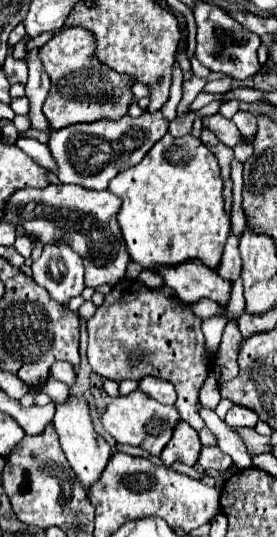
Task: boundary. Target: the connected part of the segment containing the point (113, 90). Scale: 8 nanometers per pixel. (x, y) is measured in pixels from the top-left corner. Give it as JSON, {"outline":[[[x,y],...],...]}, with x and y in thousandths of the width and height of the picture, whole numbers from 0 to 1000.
{"outline":[[[249,52],[213,60],[162,86],[148,86],[141,104],[184,145],[184,175],[170,175],[155,212],[170,212],[170,227],[184,227],[191,242],[285,227],[350,227],[372,220],[430,223],[487,190],[473,145],[401,130],[343,108],[343,71],[329,71],[314,56]]]}

